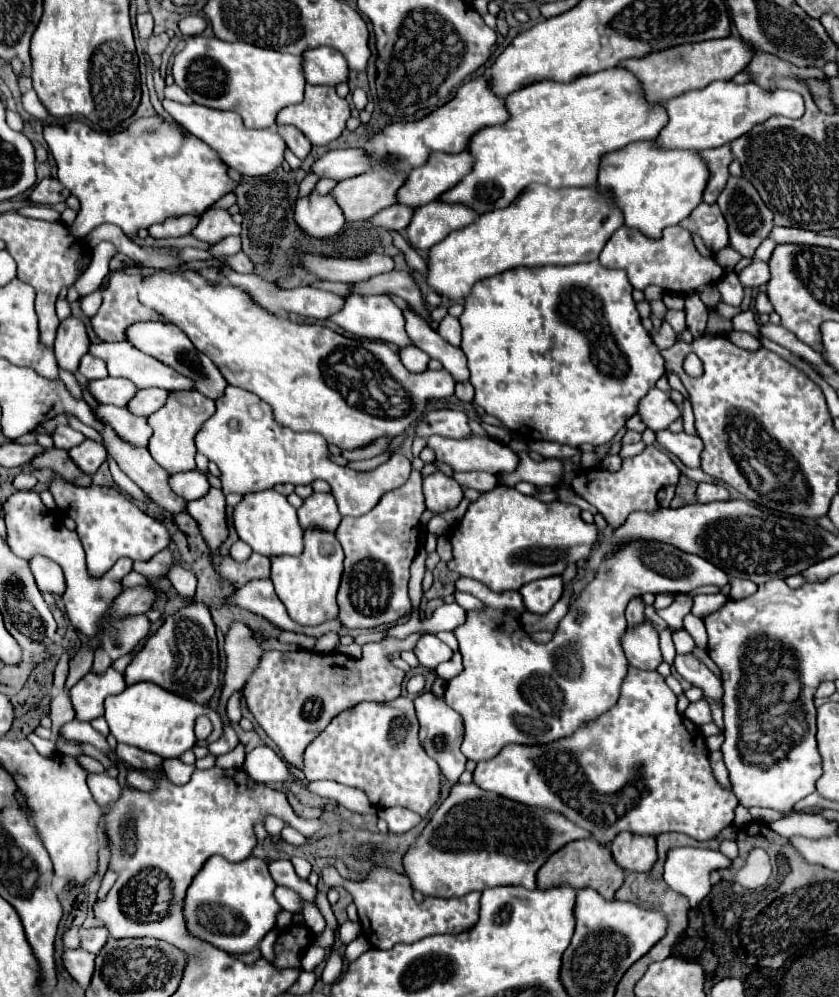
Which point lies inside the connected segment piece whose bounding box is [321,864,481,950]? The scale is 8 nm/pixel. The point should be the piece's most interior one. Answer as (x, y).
(389, 915)

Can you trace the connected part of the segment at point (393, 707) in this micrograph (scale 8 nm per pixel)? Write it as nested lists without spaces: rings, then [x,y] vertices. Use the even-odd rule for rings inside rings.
[[[399,696],[383,704],[361,702],[335,716],[331,724],[313,740],[313,744],[305,750],[303,774],[307,780],[335,780],[339,784],[359,788],[367,794],[371,806],[375,808],[403,806],[425,818],[441,796],[441,770],[421,748],[417,740],[417,732],[419,732],[419,724],[411,698]]]

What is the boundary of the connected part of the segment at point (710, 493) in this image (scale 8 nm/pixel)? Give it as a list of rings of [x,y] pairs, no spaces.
[[[699,484],[697,486],[697,502],[707,504],[715,500],[727,500],[729,492],[721,484]]]

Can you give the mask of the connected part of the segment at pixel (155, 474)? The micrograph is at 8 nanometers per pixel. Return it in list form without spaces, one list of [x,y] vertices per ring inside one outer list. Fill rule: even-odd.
[[[101,422],[103,424],[103,430],[99,432],[103,442],[105,442],[105,448],[109,452],[109,456],[119,464],[119,468],[159,506],[167,508],[169,512],[183,512],[185,510],[185,500],[179,498],[175,492],[171,492],[171,486],[169,486],[169,474],[151,458],[149,450],[147,448],[137,448],[129,442],[125,442],[123,438],[119,438],[119,434],[115,434],[115,430],[111,426],[107,426],[107,422]]]

